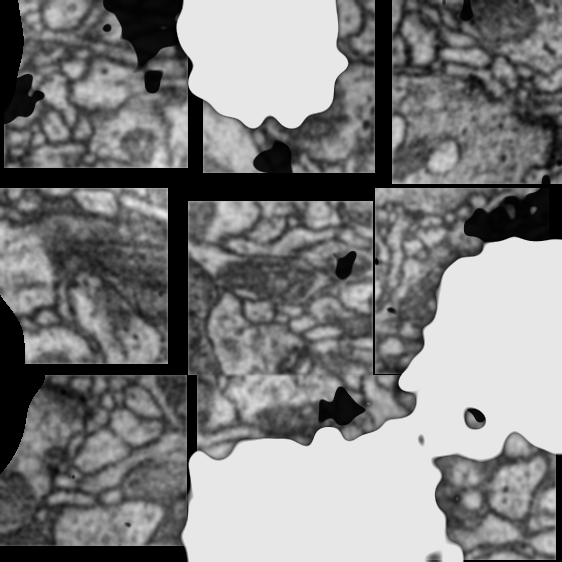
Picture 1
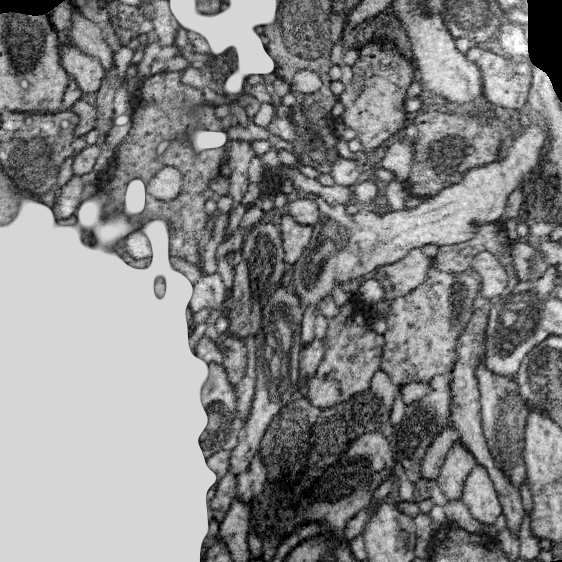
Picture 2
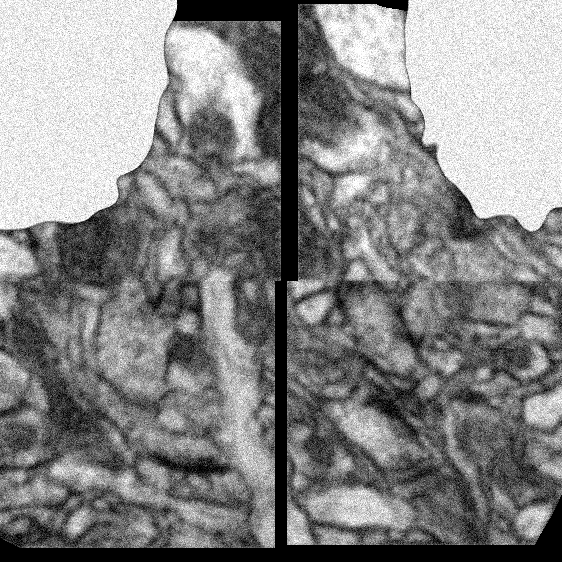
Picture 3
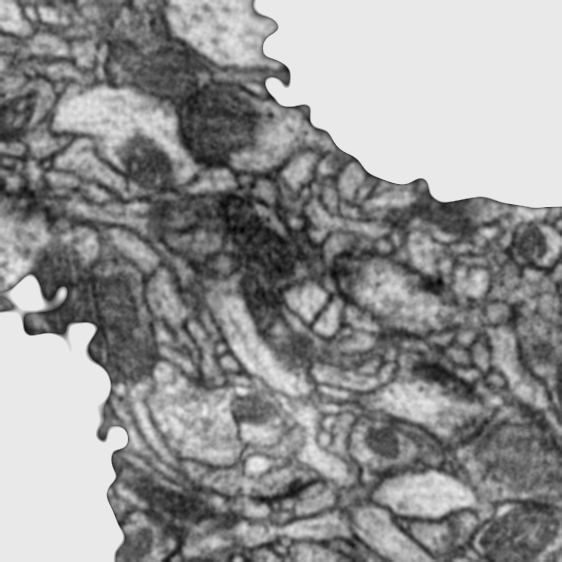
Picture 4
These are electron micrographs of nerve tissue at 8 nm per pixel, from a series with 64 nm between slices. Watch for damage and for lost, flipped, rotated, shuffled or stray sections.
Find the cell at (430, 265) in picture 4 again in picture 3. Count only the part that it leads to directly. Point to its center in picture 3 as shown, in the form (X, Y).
(337, 133)

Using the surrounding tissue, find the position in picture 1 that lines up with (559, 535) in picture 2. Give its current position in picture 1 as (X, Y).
(59, 533)

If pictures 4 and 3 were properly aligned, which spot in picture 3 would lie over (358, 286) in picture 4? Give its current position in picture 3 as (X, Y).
(354, 299)

